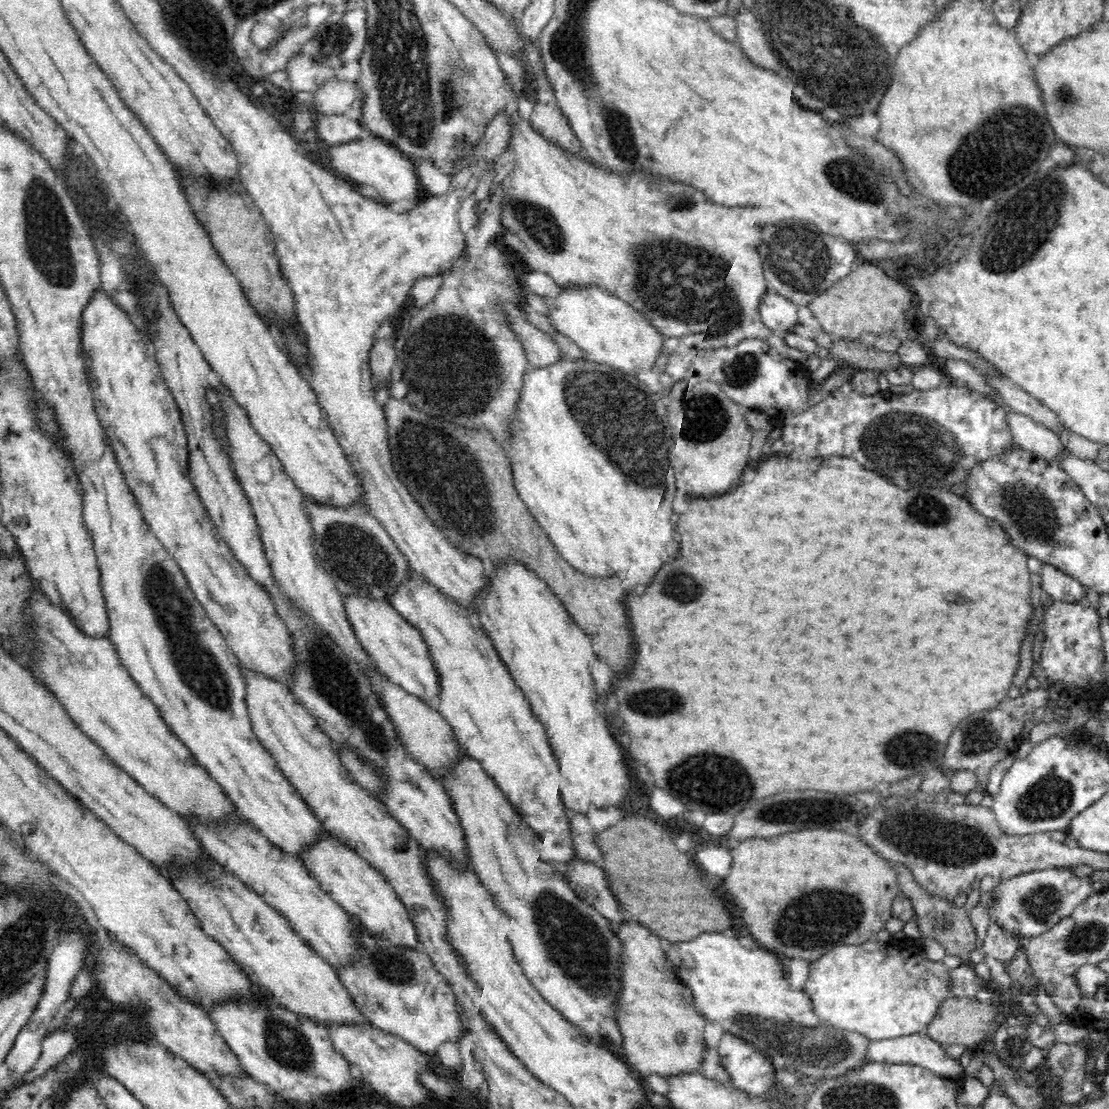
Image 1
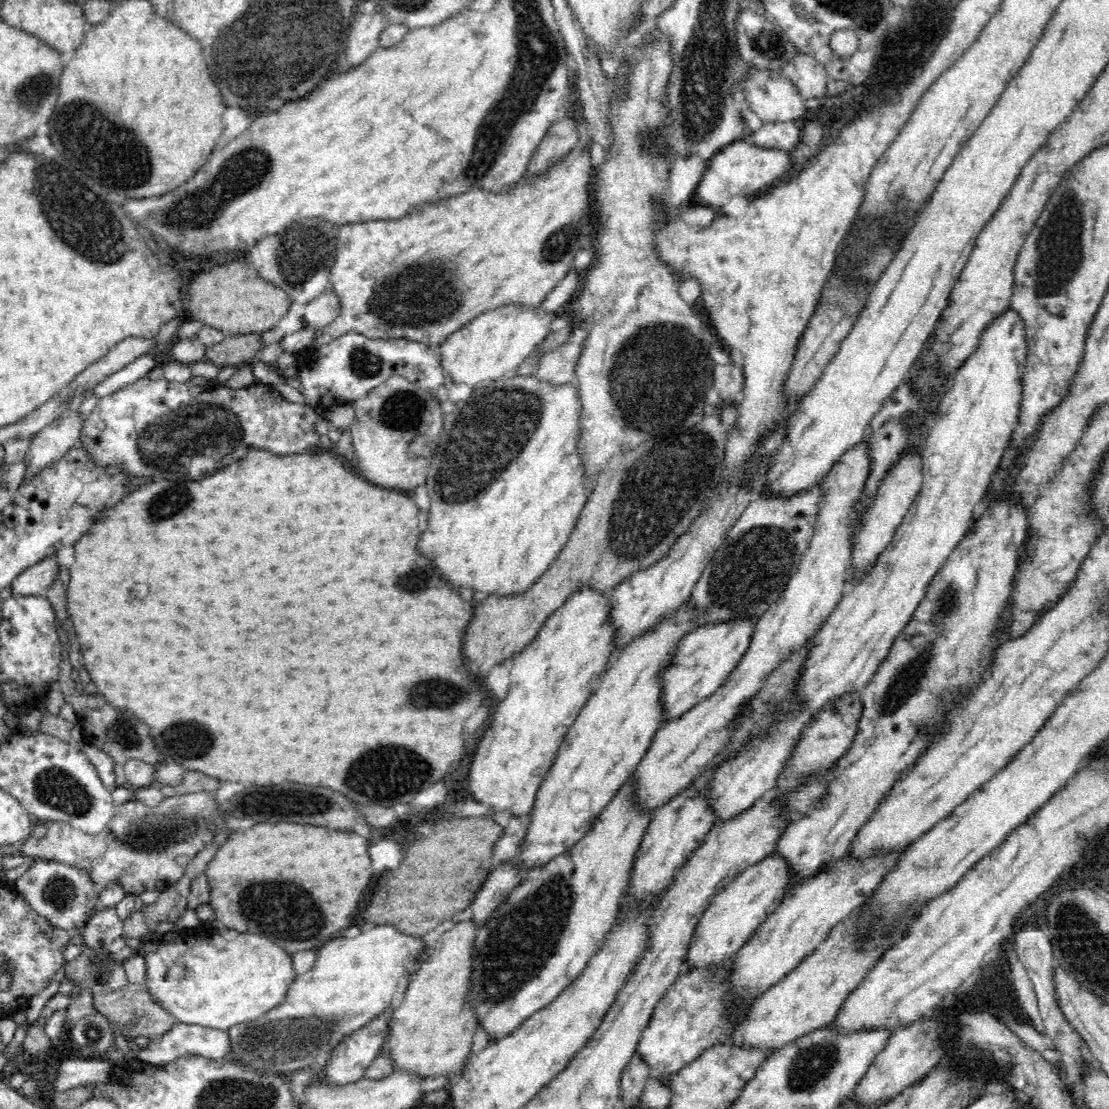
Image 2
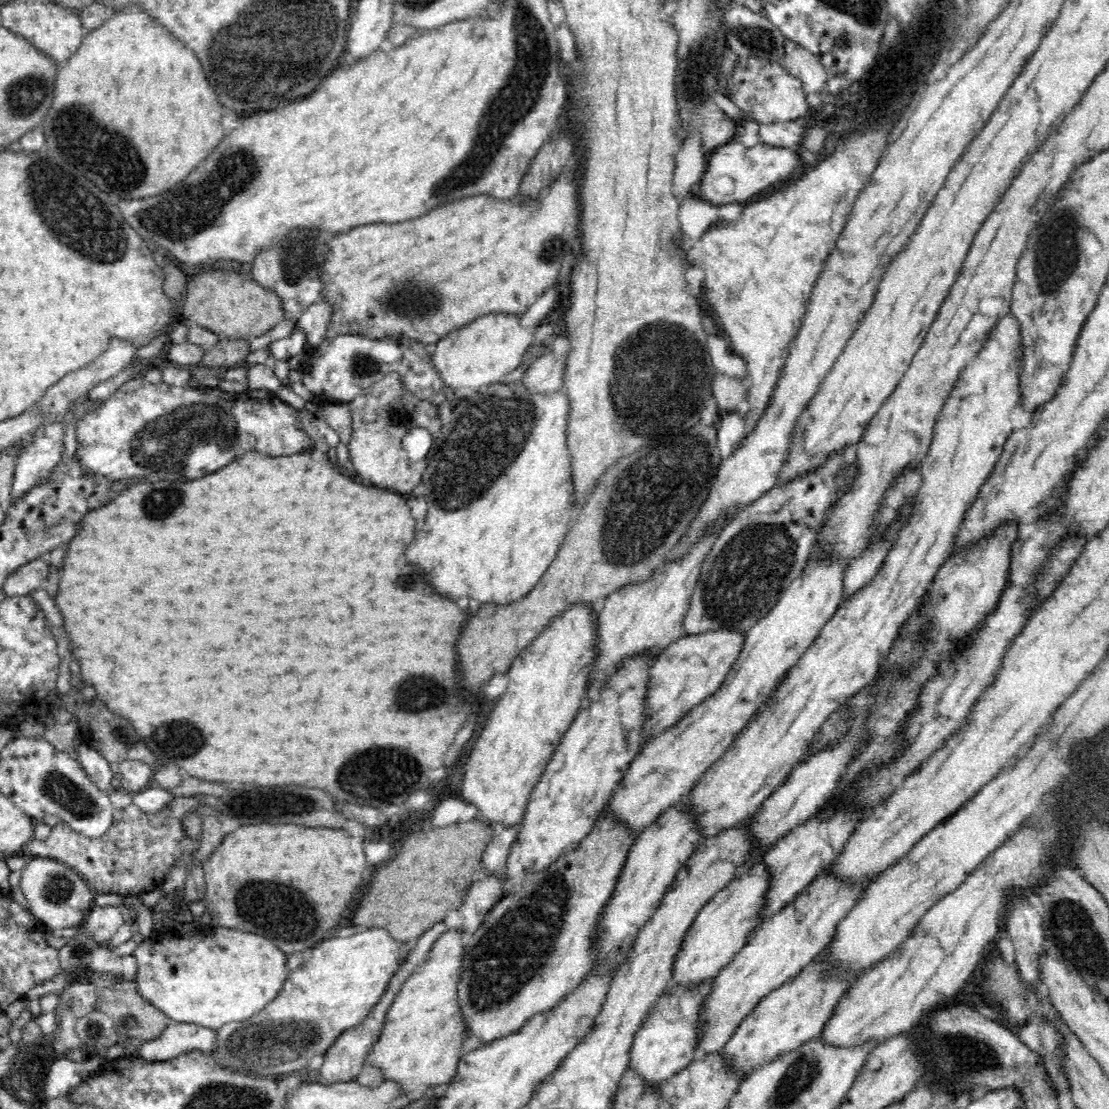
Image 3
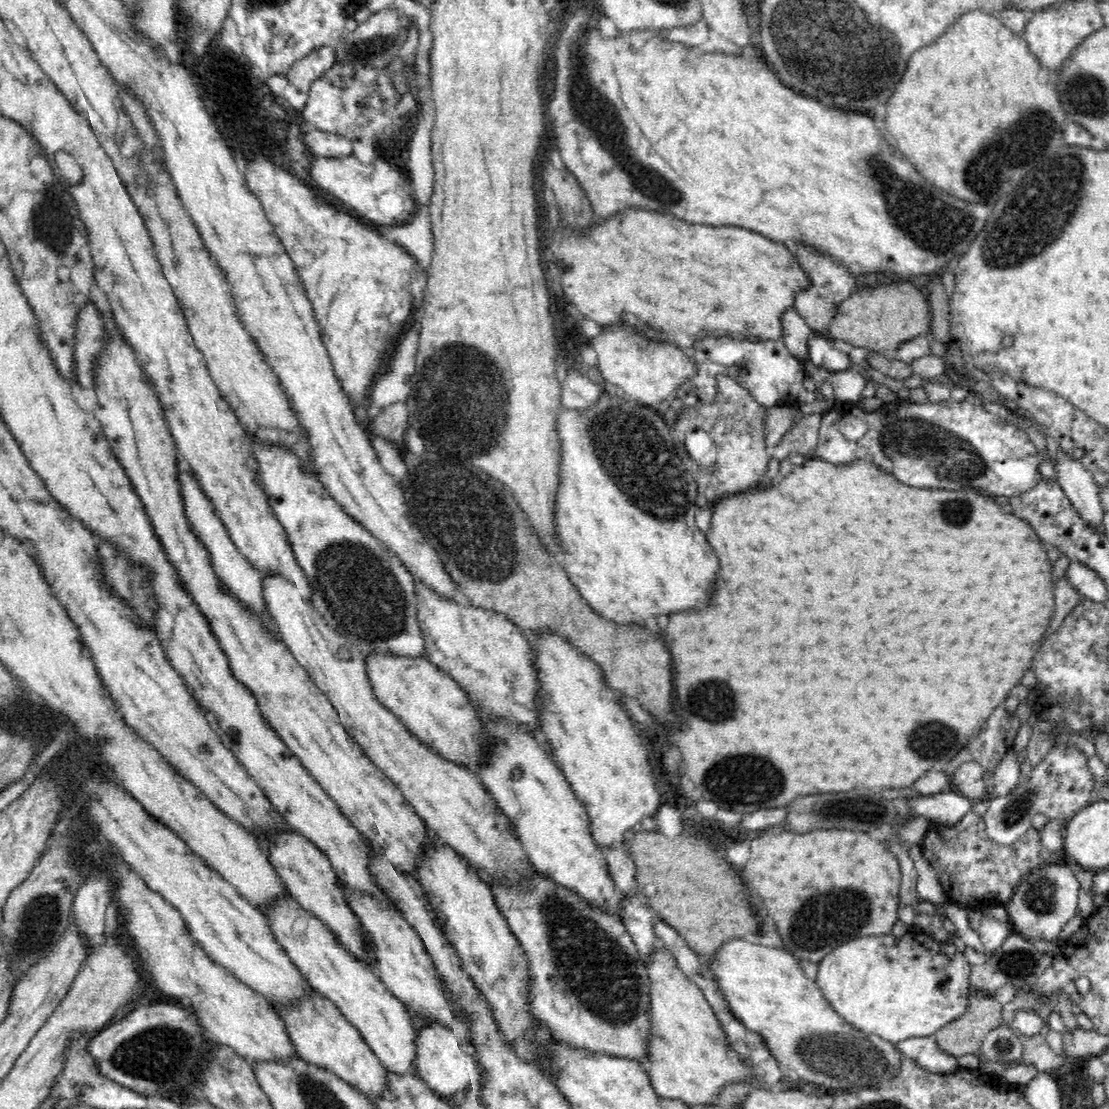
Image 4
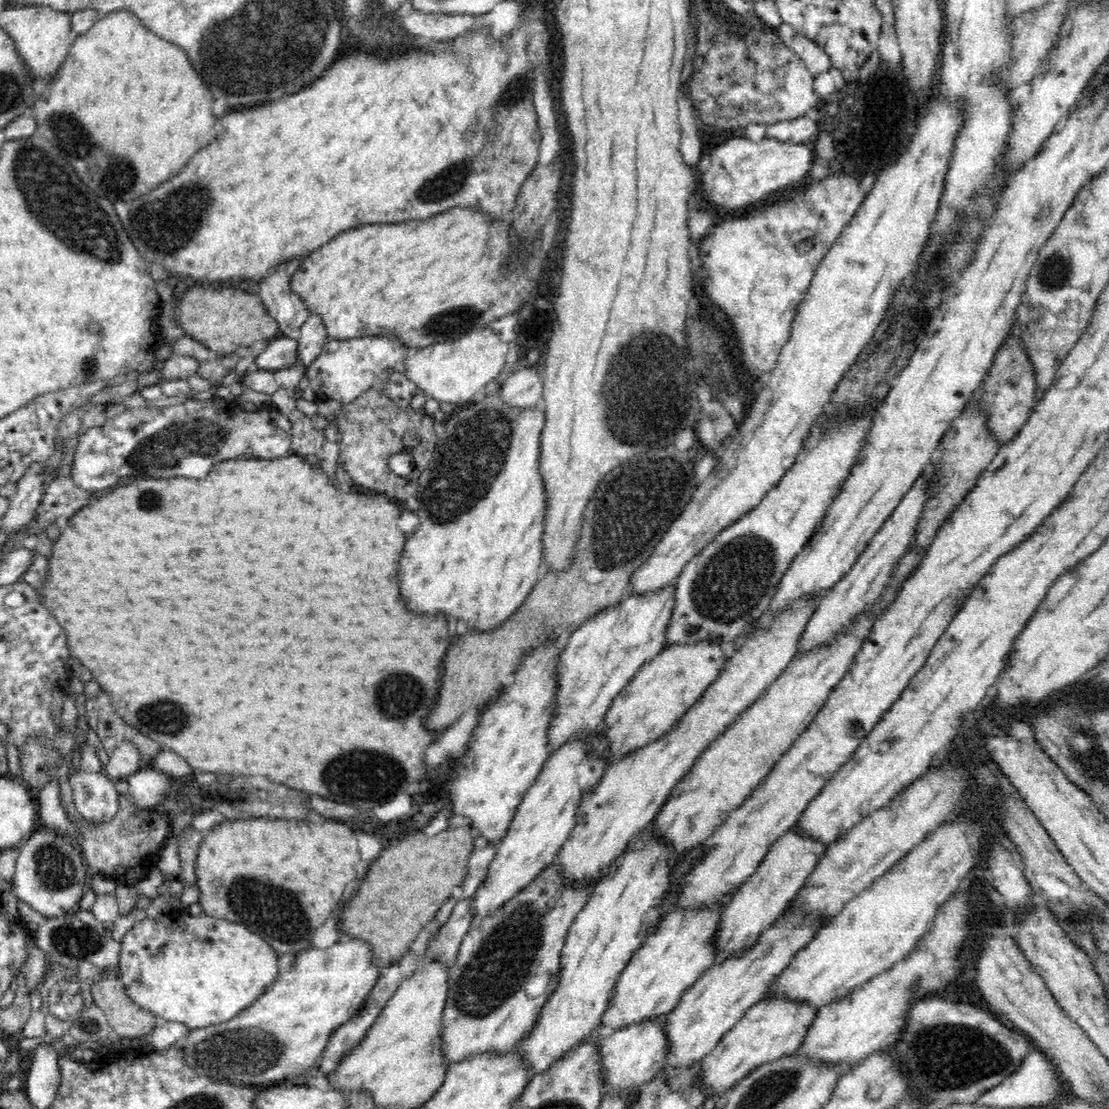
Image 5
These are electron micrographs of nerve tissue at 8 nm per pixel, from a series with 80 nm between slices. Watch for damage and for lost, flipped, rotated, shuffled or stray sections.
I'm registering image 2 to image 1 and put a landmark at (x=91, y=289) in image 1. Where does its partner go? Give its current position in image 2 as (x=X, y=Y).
(x=1020, y=298)

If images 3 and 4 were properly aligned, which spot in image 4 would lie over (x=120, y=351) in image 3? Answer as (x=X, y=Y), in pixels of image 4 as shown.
(x=990, y=365)

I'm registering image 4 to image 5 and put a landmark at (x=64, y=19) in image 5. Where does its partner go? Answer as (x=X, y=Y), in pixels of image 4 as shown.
(x=1037, y=25)

